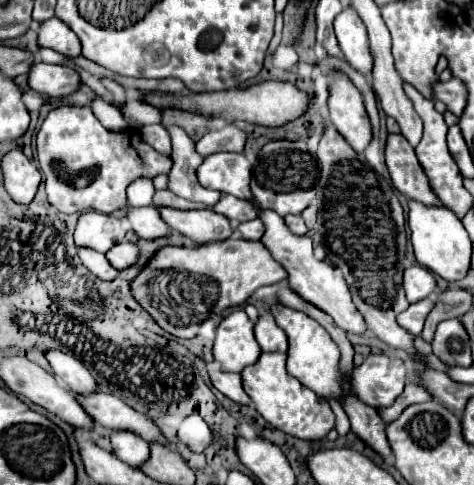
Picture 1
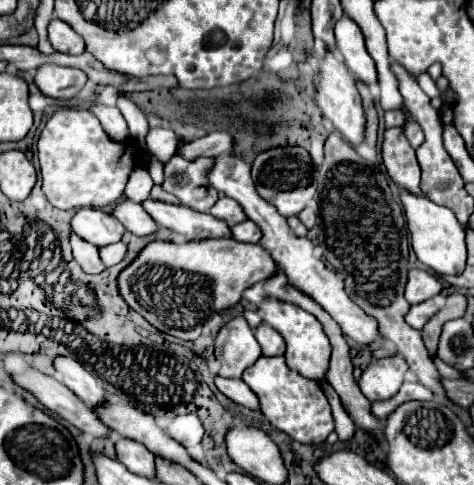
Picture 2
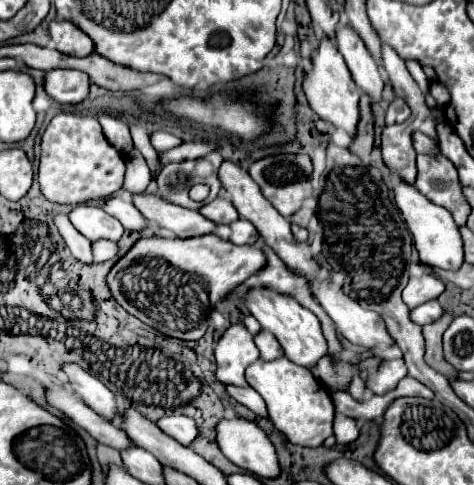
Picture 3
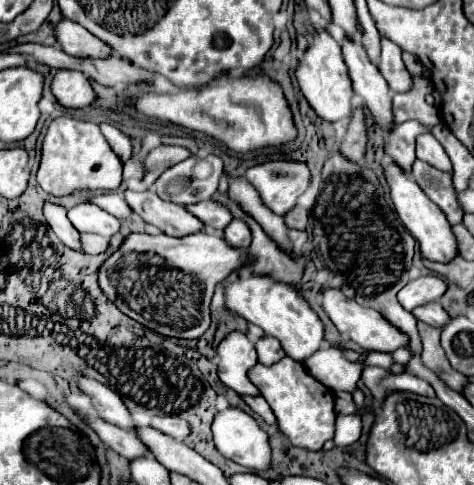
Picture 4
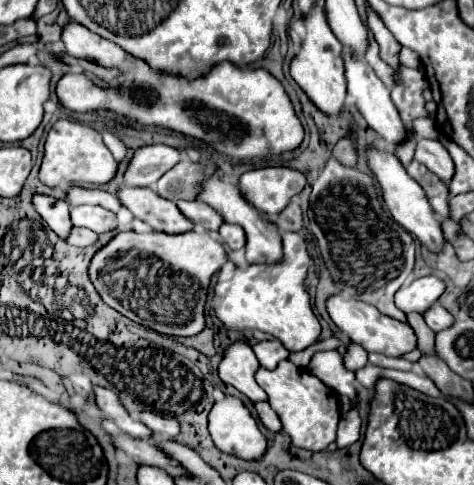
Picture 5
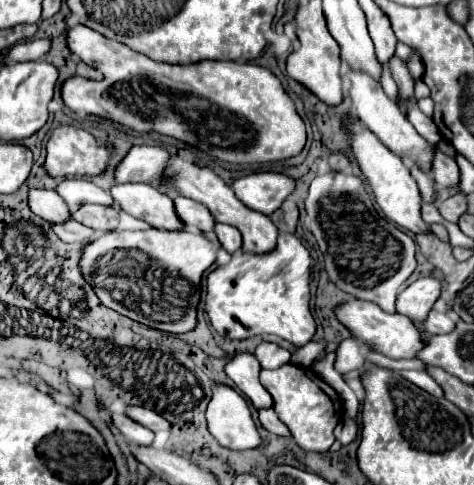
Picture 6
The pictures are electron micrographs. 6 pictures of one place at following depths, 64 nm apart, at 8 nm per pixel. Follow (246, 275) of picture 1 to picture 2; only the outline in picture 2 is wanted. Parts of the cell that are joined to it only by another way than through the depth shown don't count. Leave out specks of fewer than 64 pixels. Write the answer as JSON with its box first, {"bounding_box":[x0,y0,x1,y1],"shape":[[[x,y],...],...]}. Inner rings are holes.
{"bounding_box":[116,238,276,340],"shape":[[[206,238],[206,240],[184,242],[184,244],[152,240],[118,274],[116,282],[124,302],[132,310],[136,310],[144,320],[148,320],[154,328],[180,340],[196,340],[202,334],[202,328],[210,318],[212,310],[220,312],[224,308],[234,306],[240,300],[242,290],[246,290],[258,280],[266,280],[274,272],[276,272],[276,262],[268,254],[268,250],[264,250],[260,244],[244,244],[232,238]]]}

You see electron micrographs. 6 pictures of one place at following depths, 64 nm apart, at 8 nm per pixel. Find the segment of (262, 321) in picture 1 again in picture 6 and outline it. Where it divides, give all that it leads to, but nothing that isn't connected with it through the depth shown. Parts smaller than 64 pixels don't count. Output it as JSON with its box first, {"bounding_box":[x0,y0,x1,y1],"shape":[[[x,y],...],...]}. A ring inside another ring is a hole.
{"bounding_box":[254,342,292,370],"shape":[[[262,342],[256,348],[254,356],[258,358],[258,362],[264,370],[276,370],[284,364],[290,364],[290,358],[292,358],[292,354],[288,350],[280,348],[278,344],[272,344],[272,342]]]}

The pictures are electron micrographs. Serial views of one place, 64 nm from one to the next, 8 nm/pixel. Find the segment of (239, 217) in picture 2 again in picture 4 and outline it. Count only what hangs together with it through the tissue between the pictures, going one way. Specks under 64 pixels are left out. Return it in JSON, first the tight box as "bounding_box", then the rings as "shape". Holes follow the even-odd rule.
{"bounding_box":[184,200,232,232],"shape":[[[212,200],[198,202],[198,204],[188,204],[184,208],[190,214],[194,214],[198,220],[204,222],[204,228],[200,232],[208,232],[208,229],[222,230],[224,226],[228,226],[228,222],[232,218],[230,212],[224,206],[220,206],[220,204],[212,202]]]}

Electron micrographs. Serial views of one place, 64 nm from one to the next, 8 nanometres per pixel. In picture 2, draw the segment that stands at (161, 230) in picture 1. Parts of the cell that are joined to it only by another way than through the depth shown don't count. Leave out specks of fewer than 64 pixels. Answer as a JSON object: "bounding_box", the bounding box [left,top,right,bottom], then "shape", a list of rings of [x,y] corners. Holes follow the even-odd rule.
{"bounding_box":[112,198,156,236],"shape":[[[122,198],[114,204],[112,208],[112,214],[124,224],[126,230],[130,230],[132,234],[138,234],[138,236],[148,236],[156,230],[156,224],[154,220],[144,212],[144,208],[128,198]]]}

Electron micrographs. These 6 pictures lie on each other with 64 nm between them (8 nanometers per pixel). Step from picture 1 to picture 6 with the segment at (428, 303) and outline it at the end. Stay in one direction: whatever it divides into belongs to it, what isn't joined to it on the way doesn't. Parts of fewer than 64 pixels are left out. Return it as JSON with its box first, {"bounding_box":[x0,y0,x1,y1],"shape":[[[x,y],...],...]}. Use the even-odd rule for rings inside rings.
{"bounding_box":[424,310,456,334],"shape":[[[432,310],[430,316],[428,316],[426,322],[424,322],[424,328],[426,328],[426,332],[430,332],[430,334],[448,334],[448,332],[452,332],[454,326],[456,326],[456,322],[452,320],[452,316],[440,314],[440,312],[436,312],[436,310]]]}

